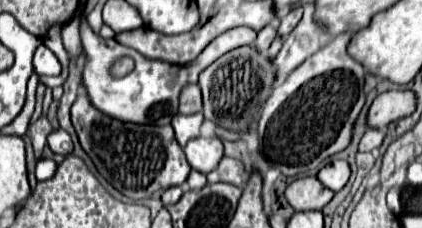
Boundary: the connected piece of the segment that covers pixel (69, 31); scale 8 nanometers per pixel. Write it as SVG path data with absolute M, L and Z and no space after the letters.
M77 17L71 19L63 29L63 47L67 51L69 57L77 57L83 53L83 45L81 45L81 39L79 39L79 21Z

